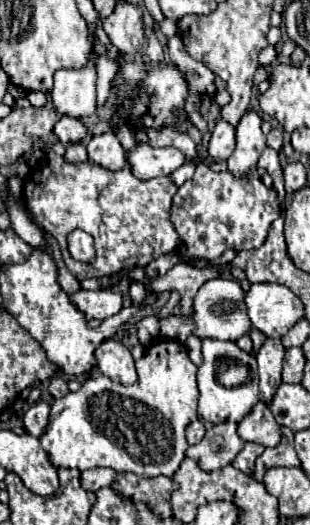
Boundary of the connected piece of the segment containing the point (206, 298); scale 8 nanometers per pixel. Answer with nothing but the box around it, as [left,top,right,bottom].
[160,276,250,344]

